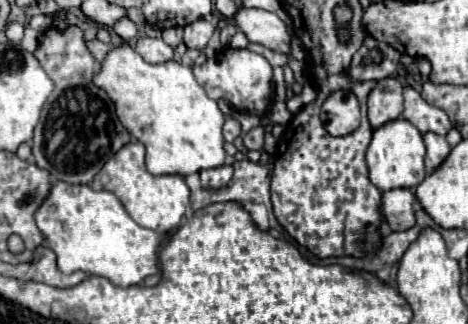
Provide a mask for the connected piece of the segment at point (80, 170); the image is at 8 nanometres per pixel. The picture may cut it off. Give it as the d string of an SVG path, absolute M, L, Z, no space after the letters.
M70 25L64 31L56 27L46 29L34 57L56 85L46 99L40 121L34 129L32 155L36 165L46 169L58 181L90 183L102 165L132 139L118 121L110 97L92 83L100 71L100 63L88 51L84 31L76 25Z

